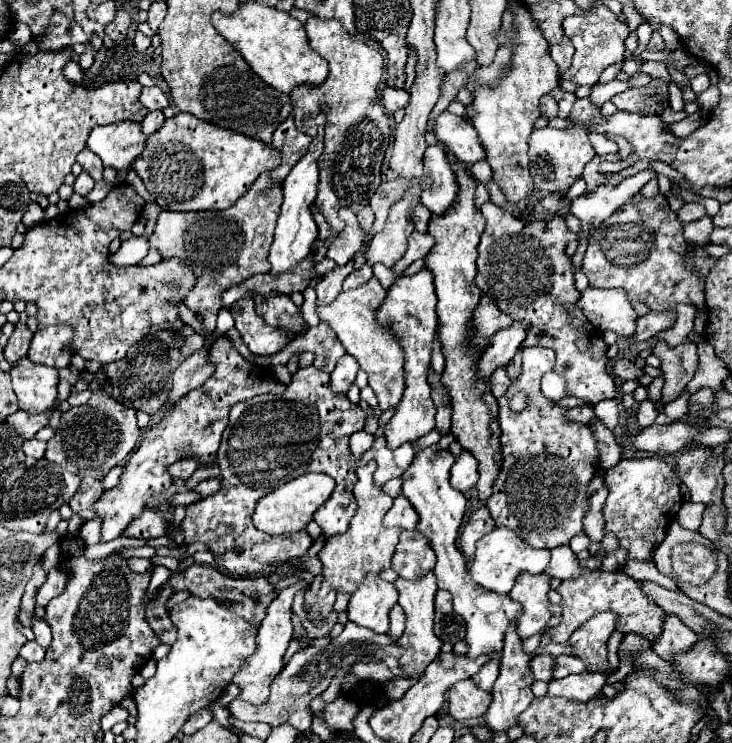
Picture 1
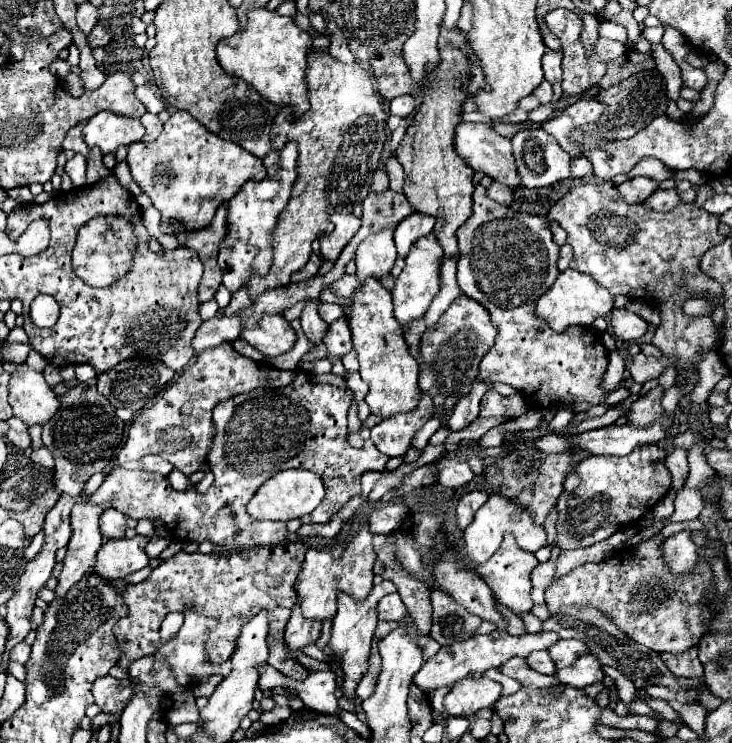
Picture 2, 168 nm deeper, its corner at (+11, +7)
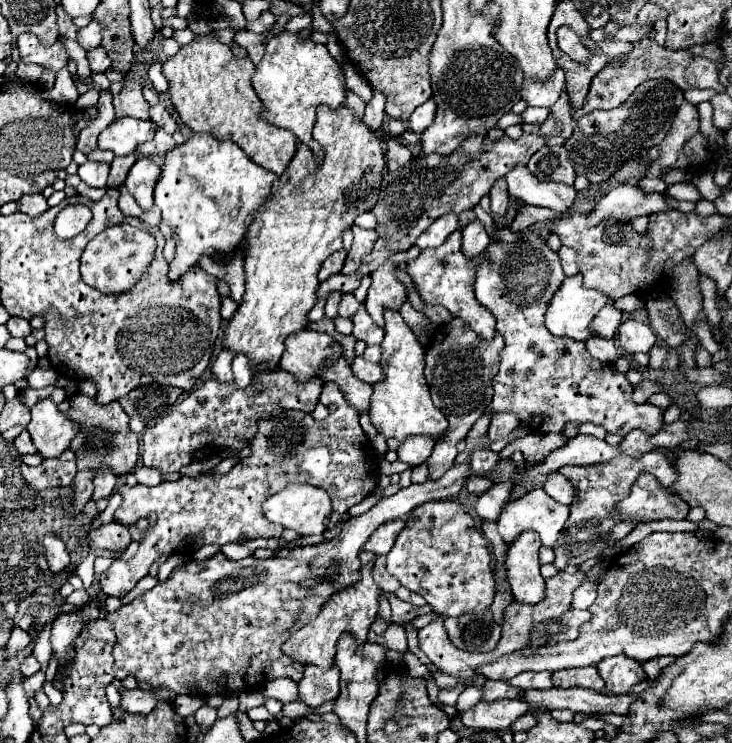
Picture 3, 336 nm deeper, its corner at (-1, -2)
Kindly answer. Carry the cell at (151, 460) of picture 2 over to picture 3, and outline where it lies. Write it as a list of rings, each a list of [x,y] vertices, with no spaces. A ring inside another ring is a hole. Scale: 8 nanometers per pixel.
[[[138,467],[134,469],[134,475],[138,479],[138,483],[144,483],[144,485],[158,485],[162,479],[160,479],[160,471],[158,469],[148,469],[148,467]]]

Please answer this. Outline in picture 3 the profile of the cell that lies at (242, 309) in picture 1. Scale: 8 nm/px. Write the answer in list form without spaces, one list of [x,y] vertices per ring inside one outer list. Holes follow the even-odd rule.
[[[304,329],[286,339],[286,351],[280,359],[280,369],[292,373],[296,381],[318,377],[320,367],[342,357],[342,345],[326,333]]]

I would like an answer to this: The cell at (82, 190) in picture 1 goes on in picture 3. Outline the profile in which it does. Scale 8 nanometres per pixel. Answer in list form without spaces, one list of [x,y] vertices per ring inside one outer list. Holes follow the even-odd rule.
[[[86,161],[84,165],[80,165],[78,175],[80,175],[80,179],[82,179],[84,183],[88,183],[90,187],[106,187],[108,171],[110,171],[110,165],[108,165],[108,163]]]

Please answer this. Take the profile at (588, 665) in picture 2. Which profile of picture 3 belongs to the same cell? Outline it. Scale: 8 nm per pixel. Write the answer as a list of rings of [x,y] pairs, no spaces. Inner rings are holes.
[[[616,655],[616,657],[604,659],[596,665],[596,669],[598,669],[598,675],[606,683],[606,689],[614,695],[624,695],[636,683],[646,681],[646,673],[642,669],[642,663],[634,661],[626,655]]]

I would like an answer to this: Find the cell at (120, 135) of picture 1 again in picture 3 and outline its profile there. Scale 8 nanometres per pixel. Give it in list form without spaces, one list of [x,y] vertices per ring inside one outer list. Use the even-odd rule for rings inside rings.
[[[116,119],[104,129],[98,137],[98,147],[108,149],[114,155],[128,155],[134,153],[136,145],[146,143],[154,137],[158,125],[154,121],[140,121],[140,119]]]

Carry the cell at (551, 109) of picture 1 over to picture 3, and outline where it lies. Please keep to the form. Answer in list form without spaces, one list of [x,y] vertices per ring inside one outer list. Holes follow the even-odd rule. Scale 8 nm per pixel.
[[[528,107],[524,113],[522,113],[522,119],[524,123],[536,123],[536,125],[542,125],[548,117],[548,109],[540,109],[540,107]]]

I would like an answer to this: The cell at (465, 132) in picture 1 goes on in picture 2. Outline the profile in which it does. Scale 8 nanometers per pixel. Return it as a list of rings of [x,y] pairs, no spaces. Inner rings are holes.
[[[470,122],[458,124],[454,130],[454,150],[472,170],[480,170],[486,176],[490,176],[510,188],[518,188],[516,164],[512,160],[512,144],[508,138],[496,134],[494,128],[490,128],[488,124],[470,124]]]

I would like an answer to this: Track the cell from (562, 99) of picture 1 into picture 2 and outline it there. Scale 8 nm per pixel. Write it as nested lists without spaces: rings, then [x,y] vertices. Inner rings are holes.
[[[544,80],[538,88],[536,88],[536,92],[534,92],[536,96],[538,96],[538,100],[540,100],[540,104],[550,104],[552,102],[552,96],[554,96],[554,92],[552,92],[552,86]]]

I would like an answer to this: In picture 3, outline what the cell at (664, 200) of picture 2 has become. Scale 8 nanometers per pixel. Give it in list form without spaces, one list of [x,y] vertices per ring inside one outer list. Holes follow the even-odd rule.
[[[618,185],[610,193],[606,193],[600,203],[588,213],[588,227],[598,225],[600,221],[622,221],[628,223],[634,217],[658,213],[660,209],[670,209],[660,193],[652,193],[652,197],[644,197],[632,185]]]

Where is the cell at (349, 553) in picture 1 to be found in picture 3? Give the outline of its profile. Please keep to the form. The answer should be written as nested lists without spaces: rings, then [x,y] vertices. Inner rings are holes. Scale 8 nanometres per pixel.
[[[364,565],[360,573],[362,573],[362,581],[352,585],[352,589],[342,589],[340,593],[336,593],[336,597],[332,597],[332,601],[328,601],[328,605],[324,605],[324,609],[320,611],[316,621],[312,621],[310,625],[306,625],[302,629],[300,627],[292,629],[290,639],[286,643],[282,643],[282,651],[290,659],[294,659],[300,665],[316,665],[322,669],[330,669],[334,665],[334,651],[336,651],[336,643],[342,633],[352,633],[356,643],[360,643],[360,645],[364,643],[364,639],[368,637],[370,625],[376,619],[380,587],[372,579],[372,565]]]

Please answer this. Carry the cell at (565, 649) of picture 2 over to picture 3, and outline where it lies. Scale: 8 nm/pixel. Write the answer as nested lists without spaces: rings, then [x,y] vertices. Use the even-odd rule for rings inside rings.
[[[580,667],[580,669],[566,669],[566,671],[556,671],[552,673],[554,687],[584,687],[584,689],[594,689],[598,693],[604,693],[604,681],[596,673],[596,667]]]

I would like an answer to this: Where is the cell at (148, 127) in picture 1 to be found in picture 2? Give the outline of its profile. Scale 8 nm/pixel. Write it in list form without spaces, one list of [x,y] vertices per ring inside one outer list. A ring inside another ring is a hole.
[[[146,112],[142,118],[140,118],[140,122],[142,122],[142,126],[146,128],[146,134],[144,134],[144,142],[152,142],[152,140],[156,140],[158,136],[160,136],[160,132],[162,132],[162,122],[158,120],[158,116],[156,114],[150,114],[150,112]]]

